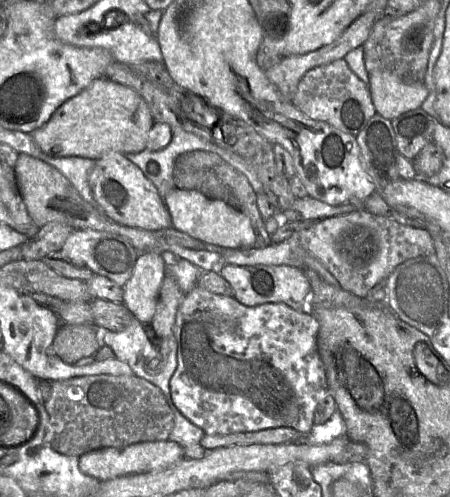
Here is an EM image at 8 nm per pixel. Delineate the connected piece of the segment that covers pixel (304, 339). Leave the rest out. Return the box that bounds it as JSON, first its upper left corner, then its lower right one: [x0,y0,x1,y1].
[170,285,328,435]

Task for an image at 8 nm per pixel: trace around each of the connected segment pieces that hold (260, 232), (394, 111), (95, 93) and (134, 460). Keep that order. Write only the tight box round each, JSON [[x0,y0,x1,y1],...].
[[173,150,272,248],[368,70,429,121],[32,78,155,160],[79,439,184,481]]

